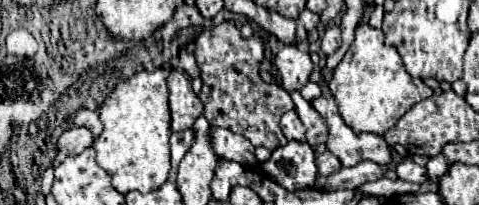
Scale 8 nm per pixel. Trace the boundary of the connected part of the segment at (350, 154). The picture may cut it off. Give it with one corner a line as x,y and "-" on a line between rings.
319,97
311,105
323,115
329,127
327,149
345,165
357,165
359,161
375,161
377,165
387,165
391,161
391,149
381,135
361,133
355,135
337,111
337,103
329,97

